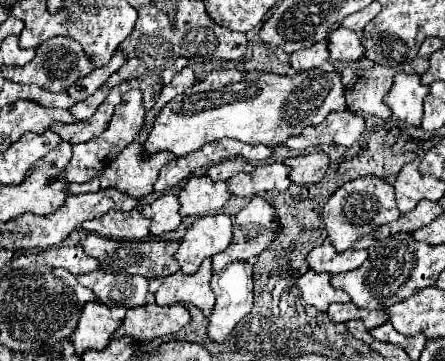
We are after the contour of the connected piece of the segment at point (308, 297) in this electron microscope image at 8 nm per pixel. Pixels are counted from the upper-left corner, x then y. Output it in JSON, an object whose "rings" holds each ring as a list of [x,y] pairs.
{"rings":[[[313,270],[305,272],[299,280],[297,286],[303,294],[303,300],[311,306],[315,306],[317,310],[327,310],[329,304],[333,302],[349,302],[349,294],[345,290],[337,290],[329,284],[331,274],[317,274]]]}

